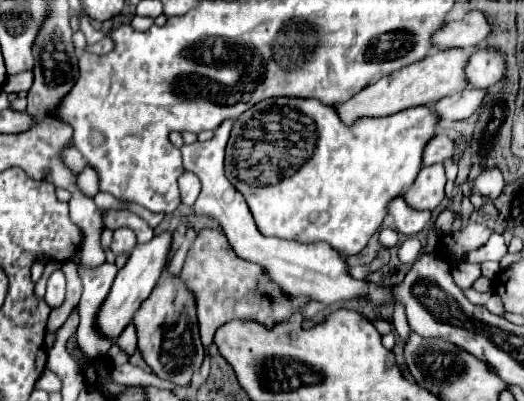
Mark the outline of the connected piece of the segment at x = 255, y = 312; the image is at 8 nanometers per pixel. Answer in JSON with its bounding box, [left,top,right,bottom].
[181,227,295,355]

